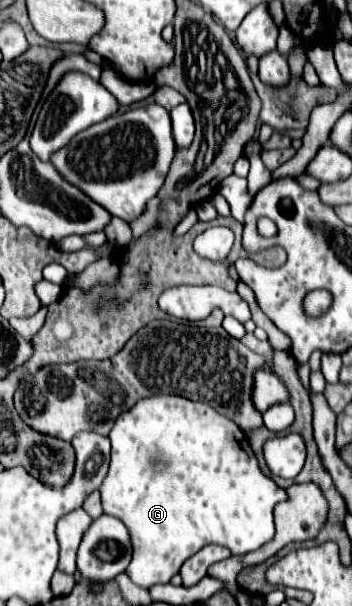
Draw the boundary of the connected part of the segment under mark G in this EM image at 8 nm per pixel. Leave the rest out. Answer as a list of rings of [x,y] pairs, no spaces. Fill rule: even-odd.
[[[178,395],[140,399],[116,419],[108,437],[112,441],[112,461],[100,485],[100,499],[104,513],[128,527],[132,561],[124,573],[136,585],[148,589],[156,583],[168,583],[182,563],[206,545],[222,545],[232,555],[246,555],[274,537],[272,511],[276,503],[286,499],[286,491],[262,475],[244,431],[210,405]]]

